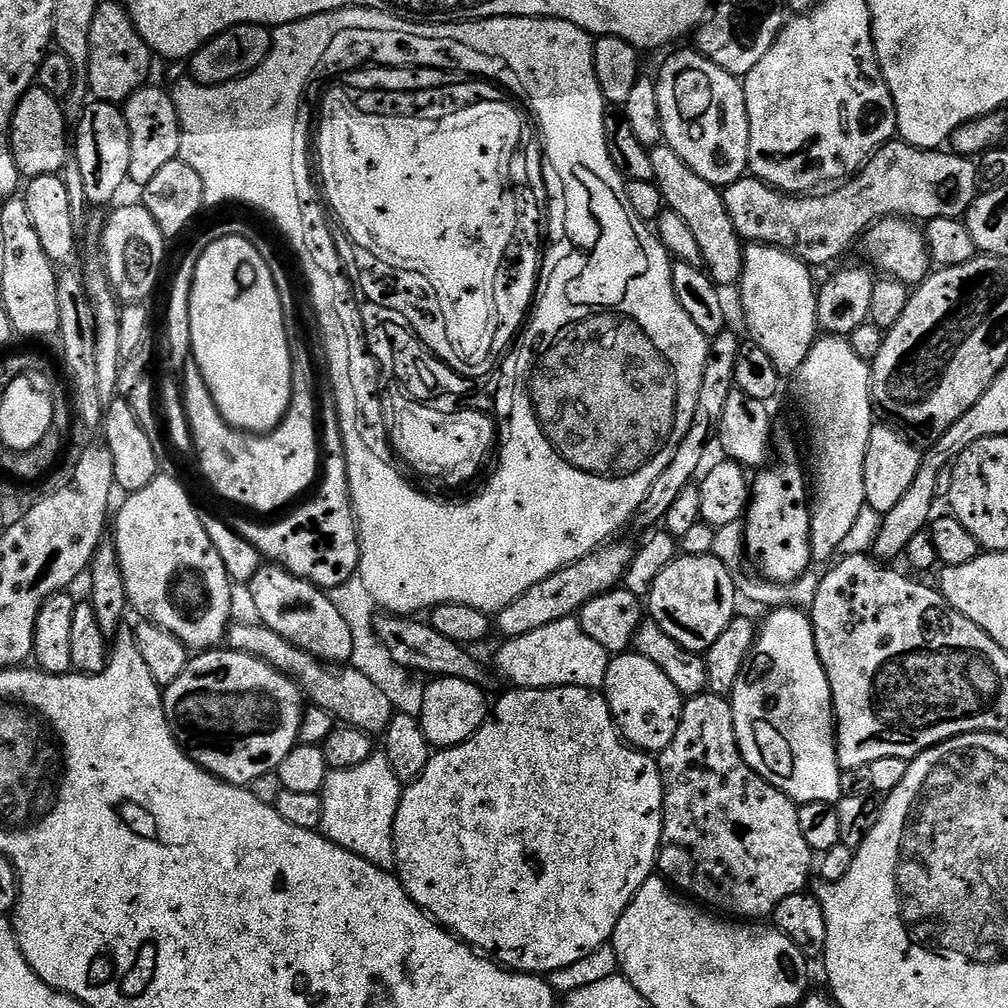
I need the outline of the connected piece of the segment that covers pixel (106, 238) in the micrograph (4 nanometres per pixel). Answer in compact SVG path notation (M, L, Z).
M143 203L124 204L121 208L113 207L112 213L105 219L102 224L102 231L98 237L100 243L99 255L102 257L104 273L108 275L108 285L112 291L116 293L117 301L123 302L125 305L139 304L147 301L147 296L156 288L156 283L160 280L160 267L164 264L164 244L166 237L162 234L162 230L158 230L158 222L154 222L150 210L146 210Z

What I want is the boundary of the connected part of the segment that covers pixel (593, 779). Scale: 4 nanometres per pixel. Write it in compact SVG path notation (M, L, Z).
M516 688L508 690L500 701L491 705L488 717L484 724L466 742L456 744L453 748L441 748L433 751L429 758L428 765L417 780L409 783L401 791L398 814L394 818L394 834L392 841L396 847L396 867L395 875L400 877L400 885L406 890L406 894L424 912L428 913L441 928L447 928L453 936L459 938L463 943L487 954L493 961L499 962L505 969L517 972L527 972L529 974L551 974L562 970L562 966L570 966L574 962L579 962L594 950L605 947L611 941L614 930L622 918L622 914L630 906L630 902L636 896L636 892L646 881L654 875L658 868L658 857L660 855L660 839L662 838L662 826L664 825L664 777L660 775L659 763L649 753L641 752L640 749L632 747L625 742L616 727L612 711L608 701L604 699L599 691L590 688Z

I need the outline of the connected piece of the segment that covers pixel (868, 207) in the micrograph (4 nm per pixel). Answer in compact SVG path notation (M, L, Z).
M893 138L884 144L871 158L868 163L851 177L847 182L841 183L837 192L828 192L825 196L821 194L789 194L786 192L779 192L778 189L770 187L768 184L755 178L745 178L743 180L736 180L732 184L727 185L723 189L724 201L726 202L726 210L730 214L730 218L734 222L734 230L740 235L741 241L748 244L769 244L775 248L786 250L790 254L794 254L798 259L804 261L809 266L817 266L816 264L832 264L839 258L843 252L848 252L852 247L857 247L858 241L863 237L864 233L868 231L872 225L880 220L889 218L903 218L913 222L927 222L934 218L954 218L955 220L967 217L968 209L976 200L976 197L982 192L982 177L975 159L959 155L951 150L933 150L931 148L916 148L906 141Z

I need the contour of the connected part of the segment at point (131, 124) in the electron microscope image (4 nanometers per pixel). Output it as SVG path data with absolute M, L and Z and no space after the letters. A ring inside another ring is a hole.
M145 86L124 101L122 111L130 134L129 181L142 190L168 165L180 155L182 134L178 122L178 110L172 101L171 91Z

